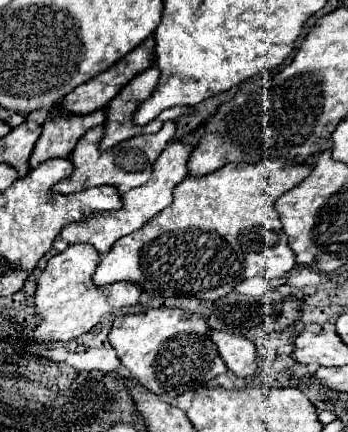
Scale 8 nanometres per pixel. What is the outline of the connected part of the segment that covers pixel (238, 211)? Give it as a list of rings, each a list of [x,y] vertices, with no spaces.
[[[263,159],[259,163],[227,163],[221,169],[203,175],[187,175],[173,189],[173,203],[157,213],[143,229],[121,237],[111,251],[101,259],[93,283],[109,285],[117,281],[139,283],[149,293],[159,295],[191,295],[197,299],[221,299],[231,293],[243,279],[263,275],[267,281],[289,273],[295,267],[295,253],[287,245],[287,235],[283,233],[275,201],[299,185],[309,173],[311,165],[293,163],[287,159]]]

